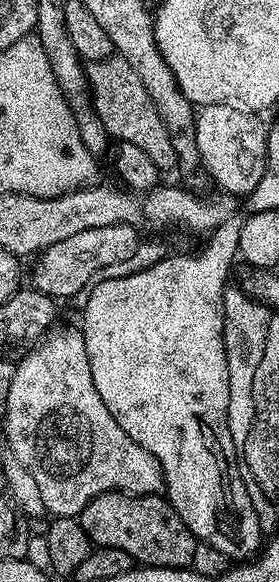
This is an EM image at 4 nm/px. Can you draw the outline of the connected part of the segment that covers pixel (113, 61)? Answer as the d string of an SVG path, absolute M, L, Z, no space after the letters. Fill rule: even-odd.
M113 54L102 61L91 63L86 70L86 83L90 90L90 99L98 120L106 127L115 141L132 143L140 147L160 170L174 168L178 155L172 144L170 131L164 126L158 108L152 102L148 90L144 90L144 82L140 82L140 74L128 66L122 56Z

